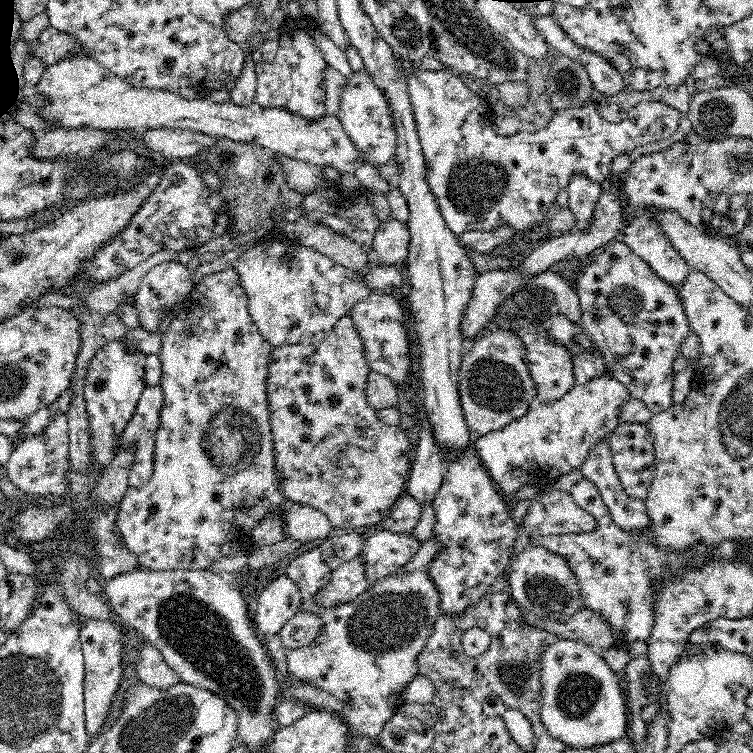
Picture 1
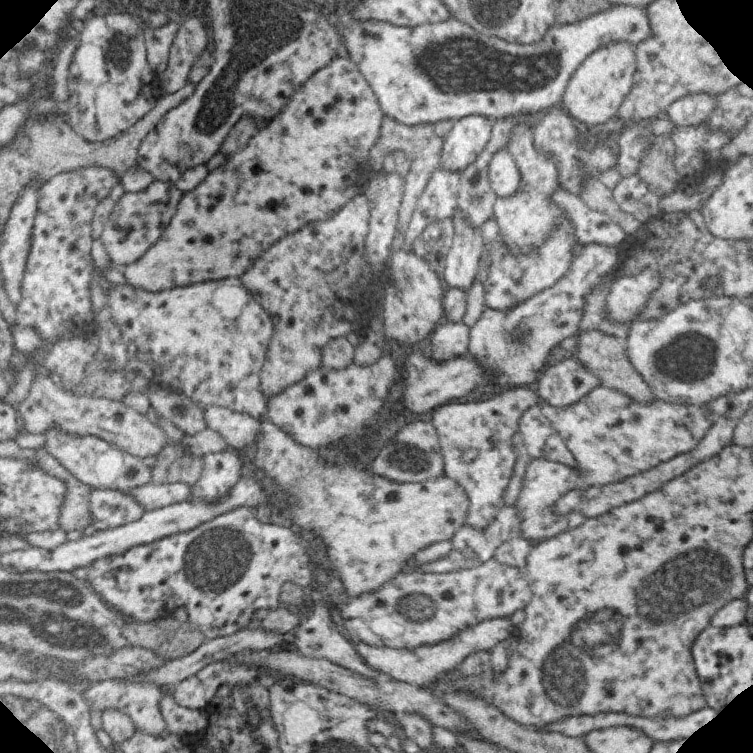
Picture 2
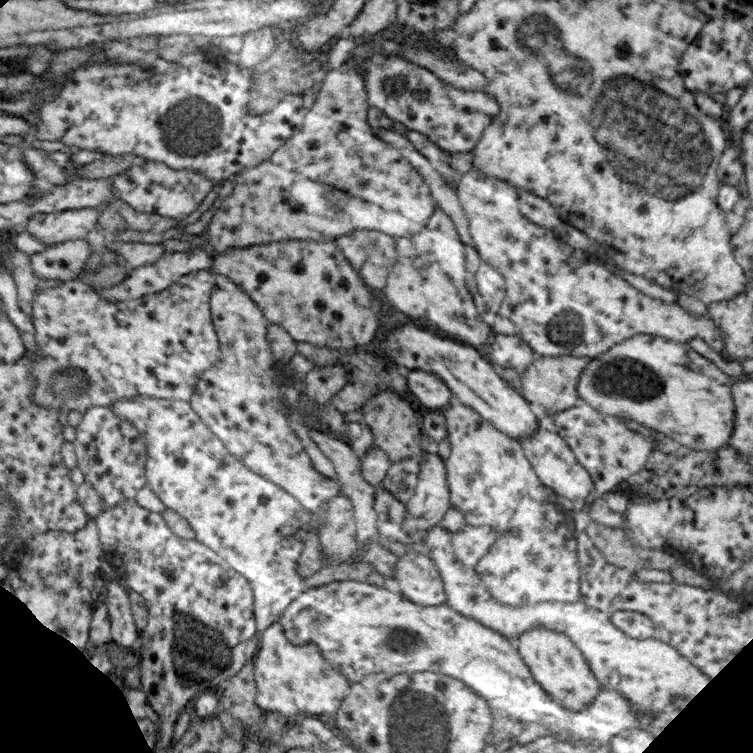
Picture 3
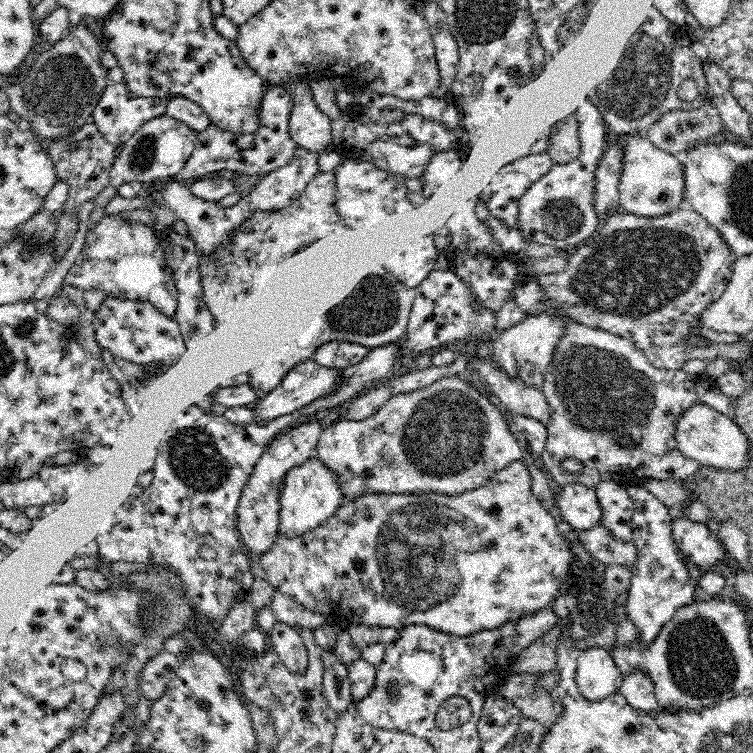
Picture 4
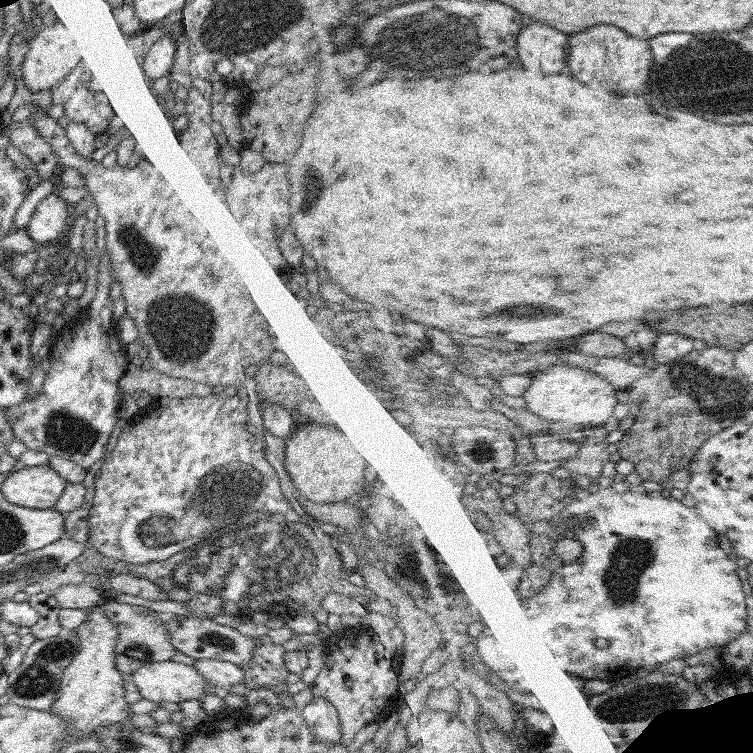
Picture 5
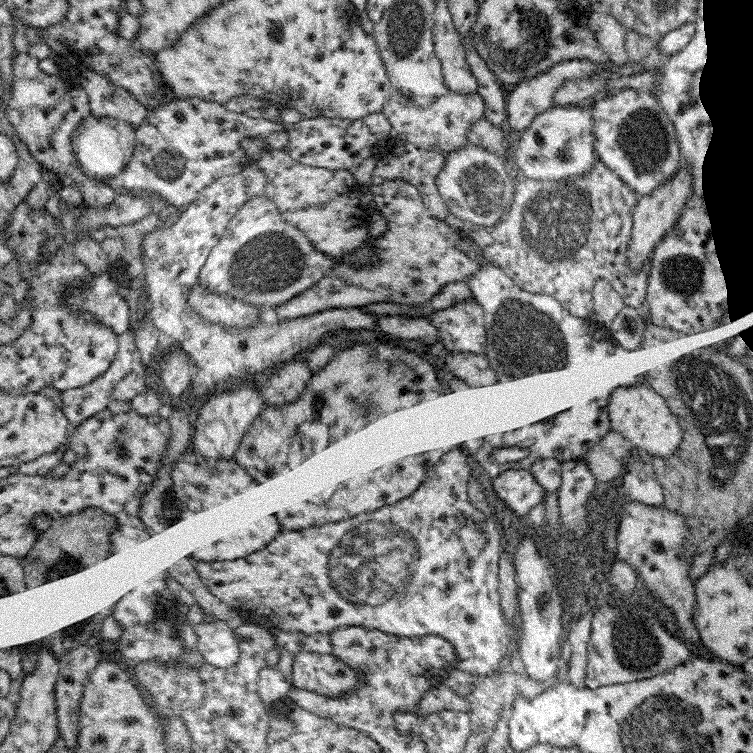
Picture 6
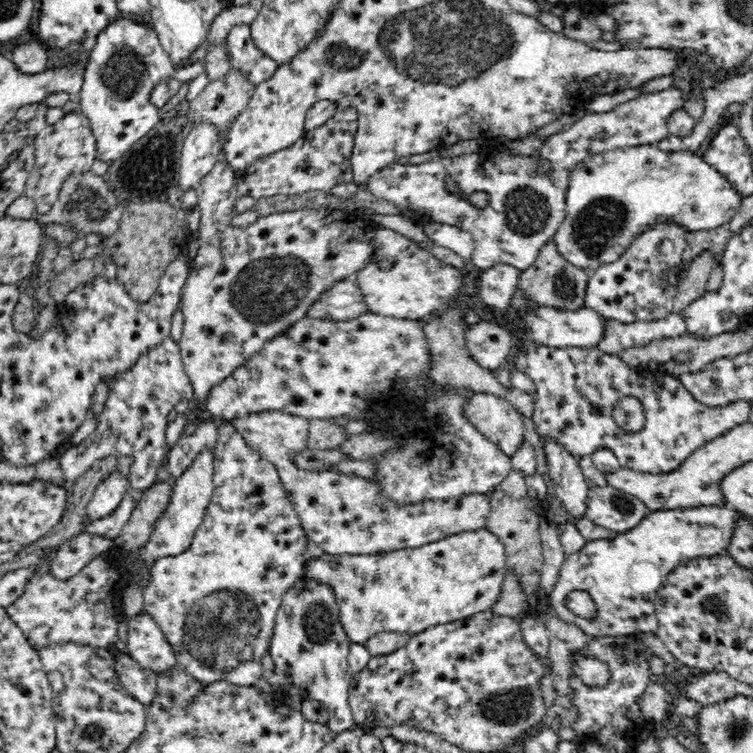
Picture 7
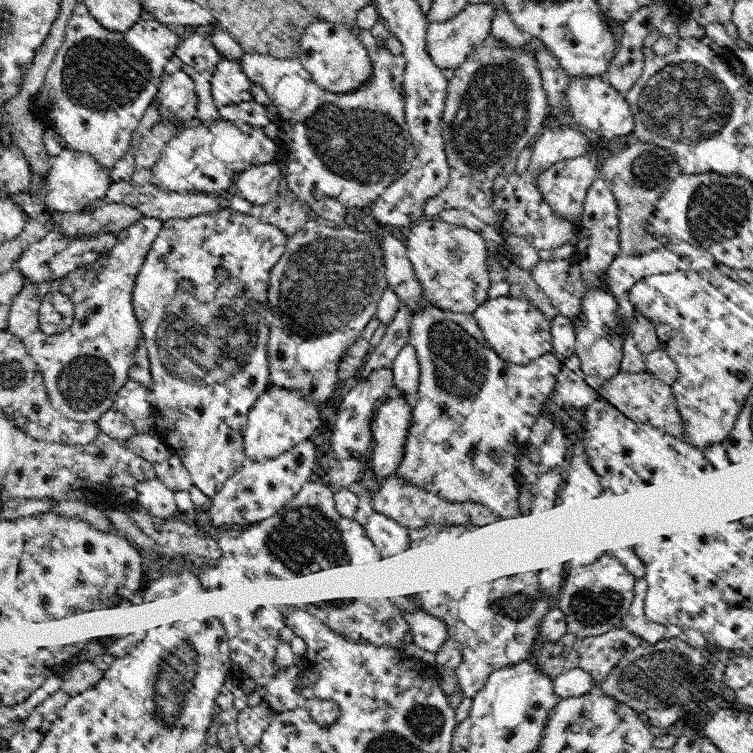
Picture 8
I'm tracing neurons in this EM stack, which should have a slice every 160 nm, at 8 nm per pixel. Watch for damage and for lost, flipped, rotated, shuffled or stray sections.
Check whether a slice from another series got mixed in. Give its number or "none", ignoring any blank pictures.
5

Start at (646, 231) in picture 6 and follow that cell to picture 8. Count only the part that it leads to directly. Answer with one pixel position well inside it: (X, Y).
(448, 41)

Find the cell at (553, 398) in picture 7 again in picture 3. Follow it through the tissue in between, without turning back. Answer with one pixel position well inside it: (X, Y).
(492, 483)

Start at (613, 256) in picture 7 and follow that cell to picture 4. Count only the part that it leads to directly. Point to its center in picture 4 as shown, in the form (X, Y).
(653, 181)

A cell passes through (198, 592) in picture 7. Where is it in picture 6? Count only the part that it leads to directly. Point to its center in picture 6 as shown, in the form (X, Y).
(218, 498)

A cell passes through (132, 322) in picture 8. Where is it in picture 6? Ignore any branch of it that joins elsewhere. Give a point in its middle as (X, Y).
(398, 669)

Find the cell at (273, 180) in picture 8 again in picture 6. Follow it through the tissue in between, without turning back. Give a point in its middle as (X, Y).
(519, 488)

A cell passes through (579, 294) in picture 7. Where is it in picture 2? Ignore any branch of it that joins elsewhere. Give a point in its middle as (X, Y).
(601, 354)

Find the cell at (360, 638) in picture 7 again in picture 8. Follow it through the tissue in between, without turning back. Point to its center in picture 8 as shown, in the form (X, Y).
(200, 294)

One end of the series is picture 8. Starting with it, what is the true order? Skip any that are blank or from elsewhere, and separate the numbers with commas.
8, 4, 6, 1, 2, 3, 7

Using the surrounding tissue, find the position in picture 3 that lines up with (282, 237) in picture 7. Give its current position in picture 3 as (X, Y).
(375, 165)

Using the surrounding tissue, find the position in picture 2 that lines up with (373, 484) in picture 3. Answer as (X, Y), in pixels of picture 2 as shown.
(409, 227)

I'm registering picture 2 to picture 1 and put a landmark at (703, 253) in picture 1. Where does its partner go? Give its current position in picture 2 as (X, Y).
(412, 703)

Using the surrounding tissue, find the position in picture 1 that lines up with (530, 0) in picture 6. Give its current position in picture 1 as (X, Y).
(741, 695)

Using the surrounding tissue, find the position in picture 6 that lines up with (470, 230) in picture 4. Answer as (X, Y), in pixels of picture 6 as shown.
(400, 200)

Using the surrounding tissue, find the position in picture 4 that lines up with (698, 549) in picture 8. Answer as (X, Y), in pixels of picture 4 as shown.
(200, 56)

